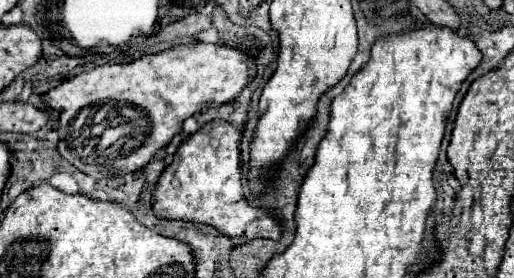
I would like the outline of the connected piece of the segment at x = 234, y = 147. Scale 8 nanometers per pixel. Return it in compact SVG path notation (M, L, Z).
M222 119L210 121L194 135L186 137L152 191L154 215L160 219L212 225L226 237L244 237L248 241L262 237L278 241L282 235L280 223L264 209L250 207L242 195L240 137L242 133Z

